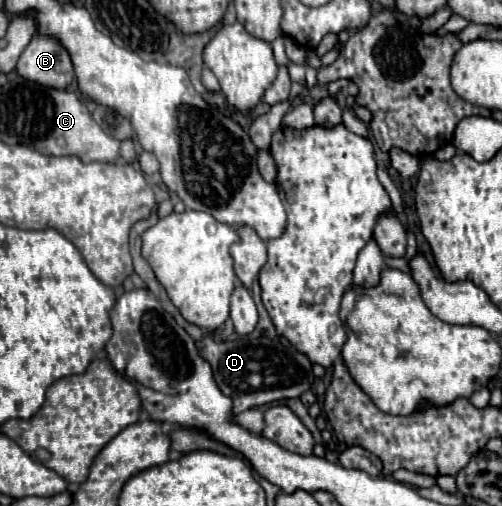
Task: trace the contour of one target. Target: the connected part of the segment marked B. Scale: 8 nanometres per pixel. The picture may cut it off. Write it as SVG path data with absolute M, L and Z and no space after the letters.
M36 34L20 54L16 72L48 88L68 88L74 80L74 68L68 52L56 38Z

